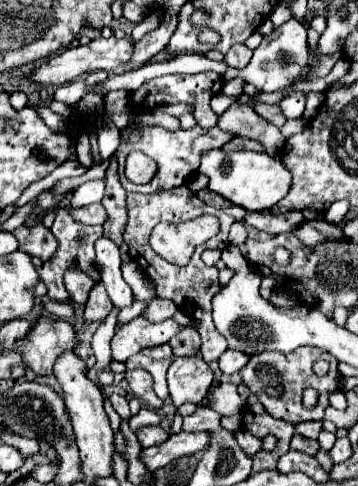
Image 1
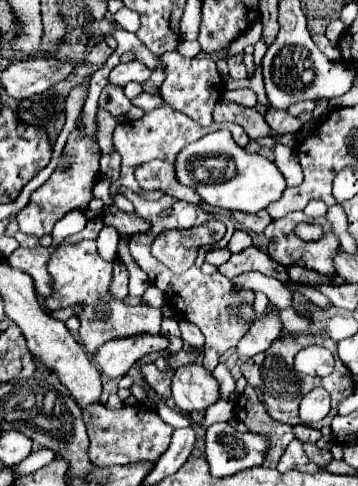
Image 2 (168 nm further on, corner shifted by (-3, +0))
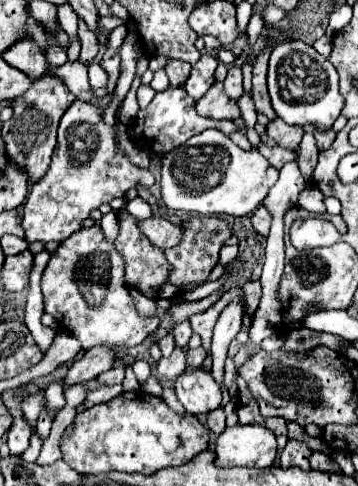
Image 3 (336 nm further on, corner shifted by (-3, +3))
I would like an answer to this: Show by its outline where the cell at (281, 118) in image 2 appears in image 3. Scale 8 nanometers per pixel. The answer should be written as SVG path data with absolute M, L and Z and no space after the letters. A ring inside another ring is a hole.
M279 117L269 121L269 125L267 125L267 135L271 139L275 139L275 143L281 145L281 147L297 147L303 133L305 131L299 125L287 125Z

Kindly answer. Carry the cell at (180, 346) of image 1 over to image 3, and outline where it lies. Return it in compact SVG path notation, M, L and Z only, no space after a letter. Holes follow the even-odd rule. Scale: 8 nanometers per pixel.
M183 321L181 325L177 325L175 327L175 343L179 345L179 347L185 347L187 343L189 343L189 339L191 339L191 335L193 335L193 329L191 329L191 323L189 321Z

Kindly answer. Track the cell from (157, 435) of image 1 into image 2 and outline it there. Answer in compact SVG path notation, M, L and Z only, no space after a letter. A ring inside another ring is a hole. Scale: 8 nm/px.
M93 404L83 408L83 420L89 434L89 456L91 464L105 466L125 466L133 462L157 462L159 456L169 448L173 428L159 418L159 414L145 404L123 406L119 410L109 410L103 404Z

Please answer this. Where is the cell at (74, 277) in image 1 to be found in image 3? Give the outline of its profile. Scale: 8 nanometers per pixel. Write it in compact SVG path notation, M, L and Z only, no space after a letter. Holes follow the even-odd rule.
M89 227L73 233L53 253L41 277L41 291L45 299L45 313L53 315L67 333L73 333L83 349L95 345L133 347L155 333L163 323L165 311L157 309L155 317L141 317L129 291L125 289L123 259L107 245L99 227Z

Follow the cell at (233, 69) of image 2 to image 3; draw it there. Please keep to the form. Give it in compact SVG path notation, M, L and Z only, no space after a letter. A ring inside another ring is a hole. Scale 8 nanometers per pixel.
M231 65L229 67L229 75L225 79L225 93L231 99L239 99L243 93L243 73L239 65Z

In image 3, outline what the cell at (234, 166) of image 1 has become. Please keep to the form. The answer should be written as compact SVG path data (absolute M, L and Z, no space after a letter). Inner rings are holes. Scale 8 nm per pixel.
M207 129L193 135L183 145L175 147L171 153L163 155L161 167L161 195L163 203L171 209L197 213L197 215L249 215L253 213L267 197L269 189L275 185L279 171L269 165L269 161L257 151L243 151L237 147L225 133L217 129ZM189 169L195 169L189 173ZM211 171L221 171L221 181L215 187L195 185L193 177L203 177Z

